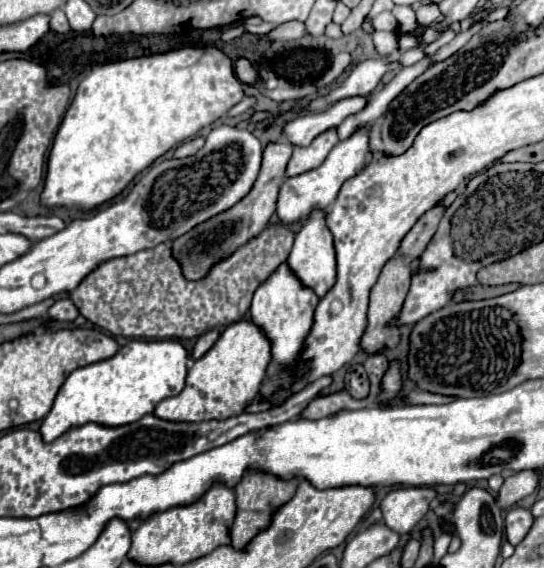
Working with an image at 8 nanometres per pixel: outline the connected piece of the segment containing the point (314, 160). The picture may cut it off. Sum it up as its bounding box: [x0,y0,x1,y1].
[286,130,338,176]

